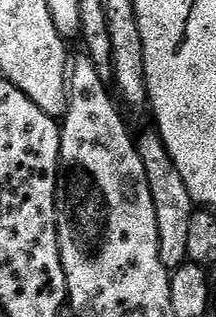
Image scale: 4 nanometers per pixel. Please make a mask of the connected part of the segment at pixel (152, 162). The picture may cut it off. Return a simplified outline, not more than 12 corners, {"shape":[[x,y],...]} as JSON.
{"shape":[[159,134],[139,135],[158,248],[171,272],[188,261],[194,203]]}

